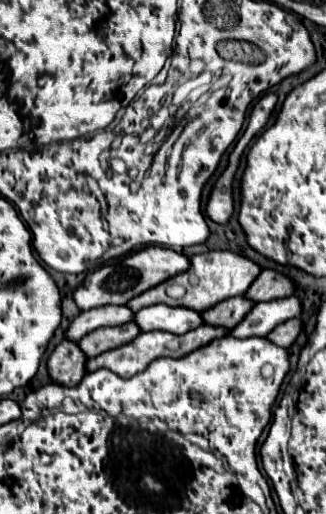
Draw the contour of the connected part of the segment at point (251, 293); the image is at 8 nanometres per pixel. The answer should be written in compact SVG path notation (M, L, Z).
M264 269L252 281L252 285L248 287L248 291L244 295L246 295L246 299L260 303L260 301L272 301L278 297L290 297L294 291L296 291L296 285L288 277L284 277L278 271Z

